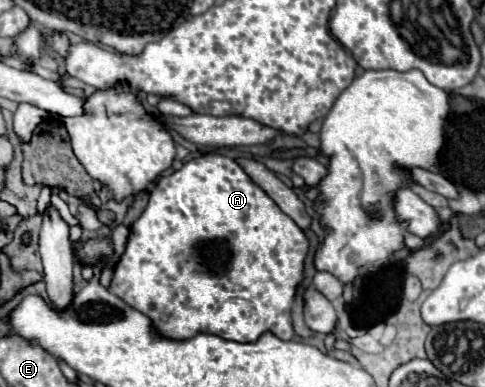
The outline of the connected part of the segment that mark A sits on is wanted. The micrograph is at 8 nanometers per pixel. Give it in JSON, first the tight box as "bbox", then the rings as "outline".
{"bbox":[110,155,308,343],"outline":[[[202,155],[202,157],[196,157],[188,163],[184,163],[184,167],[178,169],[176,173],[164,175],[154,185],[154,189],[150,191],[150,201],[148,201],[144,213],[130,227],[126,251],[122,253],[122,257],[114,269],[110,291],[114,295],[118,295],[120,299],[124,299],[130,307],[148,315],[152,319],[154,327],[164,337],[170,337],[170,339],[190,339],[198,333],[212,333],[212,335],[220,335],[222,339],[248,343],[248,341],[256,341],[264,331],[270,331],[280,339],[292,339],[294,337],[290,316],[292,299],[296,295],[298,283],[304,277],[306,253],[308,253],[308,239],[302,233],[302,229],[286,213],[280,211],[280,207],[266,195],[266,191],[260,185],[256,185],[234,159],[224,157],[224,155]]]}

